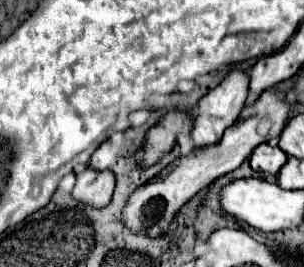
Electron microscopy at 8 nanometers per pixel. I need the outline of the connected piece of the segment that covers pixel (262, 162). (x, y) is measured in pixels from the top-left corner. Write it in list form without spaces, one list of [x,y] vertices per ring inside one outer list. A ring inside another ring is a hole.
[[[260,145],[250,155],[250,165],[254,171],[272,173],[272,175],[276,175],[286,161],[288,161],[288,155],[280,147],[270,147],[270,145]]]

